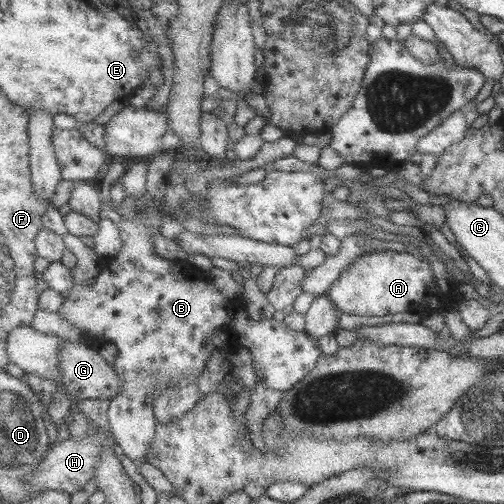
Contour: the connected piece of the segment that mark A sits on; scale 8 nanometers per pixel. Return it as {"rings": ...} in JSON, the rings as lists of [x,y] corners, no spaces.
{"rings":[[[385,250],[359,256],[351,262],[349,268],[343,270],[327,296],[338,306],[343,313],[358,314],[361,316],[387,316],[397,312],[414,312],[421,317],[433,312],[442,314],[445,306],[451,308],[460,303],[467,293],[463,285],[455,283],[455,290],[445,293],[439,290],[437,280],[431,264],[427,258],[413,256],[404,252]]]}

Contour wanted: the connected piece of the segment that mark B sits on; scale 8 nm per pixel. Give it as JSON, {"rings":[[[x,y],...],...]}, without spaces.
{"rings":[[[124,220],[121,223],[121,239],[123,239],[123,248],[119,250],[119,254],[117,257],[111,259],[111,262],[107,264],[109,266],[109,276],[103,276],[103,274],[98,274],[95,278],[91,280],[86,280],[83,282],[75,282],[73,284],[73,288],[69,288],[67,292],[63,294],[63,299],[65,302],[61,304],[61,308],[59,308],[59,313],[63,315],[63,318],[69,320],[69,322],[77,325],[77,327],[81,328],[87,338],[95,338],[97,342],[101,340],[101,342],[112,343],[116,346],[118,353],[117,358],[114,362],[113,367],[117,369],[117,373],[119,373],[119,377],[121,377],[121,381],[123,381],[123,386],[121,386],[121,392],[115,398],[110,400],[109,408],[108,408],[108,422],[110,423],[110,428],[112,433],[115,436],[116,442],[118,446],[121,447],[125,456],[131,459],[133,462],[141,462],[146,459],[147,451],[149,451],[149,444],[152,444],[153,438],[157,434],[157,424],[158,420],[156,417],[156,413],[154,412],[155,400],[161,396],[161,390],[165,388],[165,384],[167,382],[171,382],[171,380],[177,380],[179,376],[199,376],[199,374],[203,374],[205,372],[205,368],[207,368],[207,360],[220,350],[225,353],[226,356],[230,357],[233,355],[235,349],[239,346],[241,348],[246,348],[253,360],[253,367],[255,370],[255,374],[257,378],[261,378],[261,382],[265,384],[265,386],[269,386],[269,388],[273,388],[273,390],[279,390],[283,392],[287,392],[291,390],[291,388],[295,387],[297,383],[301,382],[310,372],[315,370],[316,364],[321,356],[321,349],[317,347],[315,341],[311,335],[308,334],[305,330],[292,330],[285,324],[283,321],[277,321],[275,319],[267,319],[262,321],[256,321],[252,317],[250,317],[247,312],[242,311],[241,304],[235,300],[229,299],[229,297],[225,296],[223,292],[219,291],[219,287],[215,285],[215,283],[211,282],[211,278],[209,282],[205,280],[205,278],[199,278],[199,270],[197,274],[189,274],[189,270],[187,270],[187,274],[181,274],[181,270],[183,270],[183,262],[181,262],[181,266],[175,266],[179,262],[169,262],[169,260],[165,260],[165,258],[161,258],[159,254],[154,249],[153,245],[153,236],[156,233],[159,233],[159,230],[155,228],[155,226],[149,224],[141,224],[141,220]]]}

